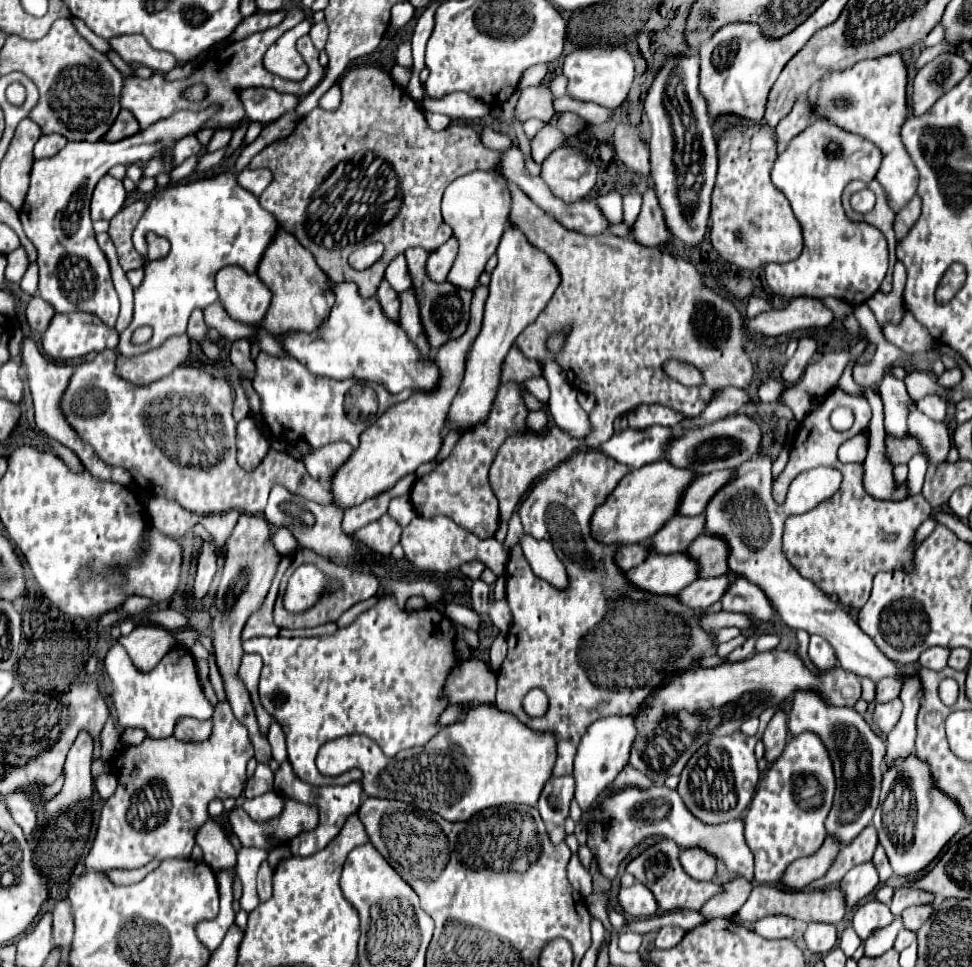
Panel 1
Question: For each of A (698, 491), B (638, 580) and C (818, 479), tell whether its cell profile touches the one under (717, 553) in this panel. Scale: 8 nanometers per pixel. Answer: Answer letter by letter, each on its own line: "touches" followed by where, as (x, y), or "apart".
A: apart
B: touches (694, 561)
C: touches (726, 545)

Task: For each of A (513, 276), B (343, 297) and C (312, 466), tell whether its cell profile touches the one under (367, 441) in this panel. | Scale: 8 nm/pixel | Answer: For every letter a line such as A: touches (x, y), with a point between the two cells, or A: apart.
A: touches (465, 357)
B: touches (439, 378)
C: touches (338, 467)

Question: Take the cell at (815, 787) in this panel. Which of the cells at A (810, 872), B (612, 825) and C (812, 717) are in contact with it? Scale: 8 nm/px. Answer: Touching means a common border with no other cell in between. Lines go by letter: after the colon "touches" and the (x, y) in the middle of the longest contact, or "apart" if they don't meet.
A: touches (798, 858)
B: touches (750, 850)
C: touches (833, 771)

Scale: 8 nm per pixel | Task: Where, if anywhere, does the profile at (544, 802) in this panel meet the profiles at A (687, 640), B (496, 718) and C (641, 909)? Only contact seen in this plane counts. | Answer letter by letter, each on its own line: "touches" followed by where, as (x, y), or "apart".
A: touches (561, 775)
B: touches (542, 790)
C: apart

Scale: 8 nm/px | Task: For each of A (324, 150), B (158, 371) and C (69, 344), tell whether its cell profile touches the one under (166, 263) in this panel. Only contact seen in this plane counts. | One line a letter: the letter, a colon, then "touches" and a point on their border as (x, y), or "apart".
A: touches (268, 211)
B: touches (152, 348)
C: touches (118, 342)

